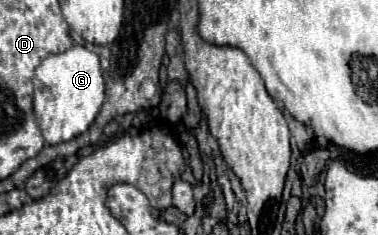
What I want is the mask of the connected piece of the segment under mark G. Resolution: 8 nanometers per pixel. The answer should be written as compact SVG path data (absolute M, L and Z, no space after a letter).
M72 46L62 54L42 60L32 78L34 84L34 116L48 144L68 142L90 128L105 98L105 81L100 58L84 46Z

